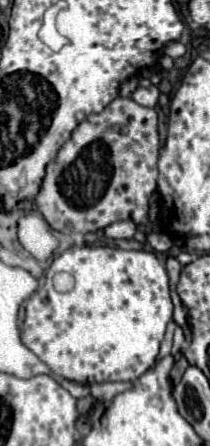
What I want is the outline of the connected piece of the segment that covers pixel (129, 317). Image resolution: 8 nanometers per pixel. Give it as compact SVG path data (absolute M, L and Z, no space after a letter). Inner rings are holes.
M72 246L50 264L46 282L36 290L24 308L22 342L52 370L54 376L78 382L118 382L138 380L156 360L166 324L172 320L172 300L168 290L168 274L156 252L150 250L122 250L110 246ZM56 272L70 272L76 280L74 290L60 294L52 286Z

